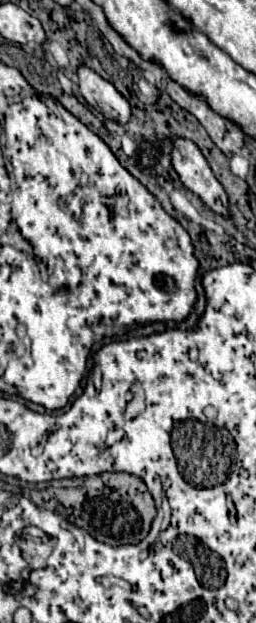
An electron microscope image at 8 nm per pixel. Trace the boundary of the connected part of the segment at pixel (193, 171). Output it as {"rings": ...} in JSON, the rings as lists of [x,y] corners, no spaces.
{"rings":[[[175,138],[171,150],[171,164],[185,188],[197,194],[207,208],[221,216],[227,216],[227,194],[217,182],[195,142],[189,142],[187,138]]]}

